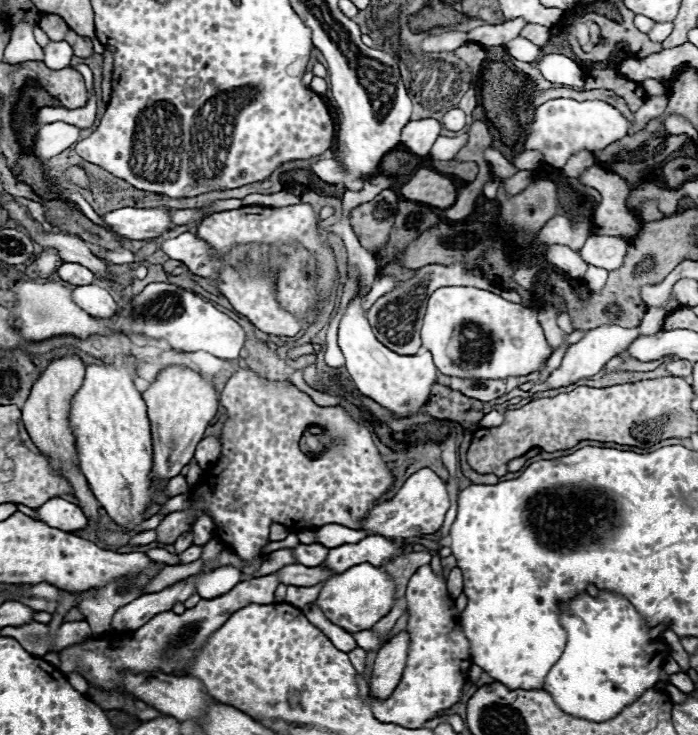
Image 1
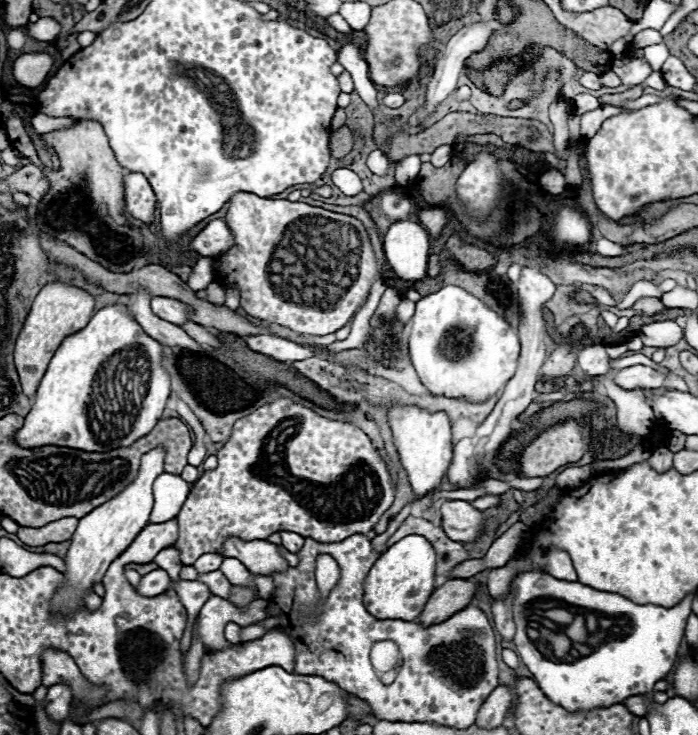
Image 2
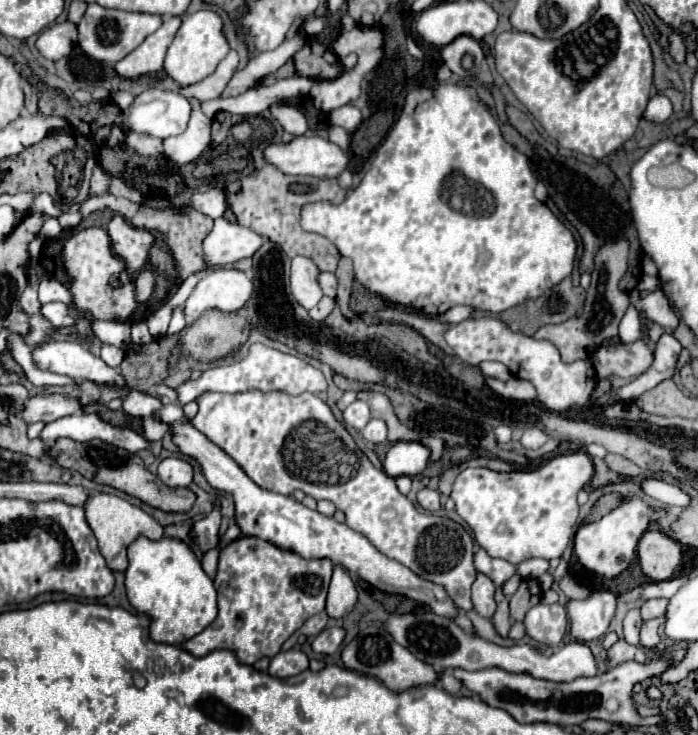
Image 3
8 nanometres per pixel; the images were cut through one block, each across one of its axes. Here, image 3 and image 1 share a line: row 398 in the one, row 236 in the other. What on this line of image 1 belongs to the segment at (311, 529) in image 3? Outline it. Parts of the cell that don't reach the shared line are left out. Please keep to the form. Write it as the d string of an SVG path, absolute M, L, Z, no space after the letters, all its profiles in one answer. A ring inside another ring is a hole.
M120 208L102 216L102 220L128 240L156 240L174 228L168 208Z

